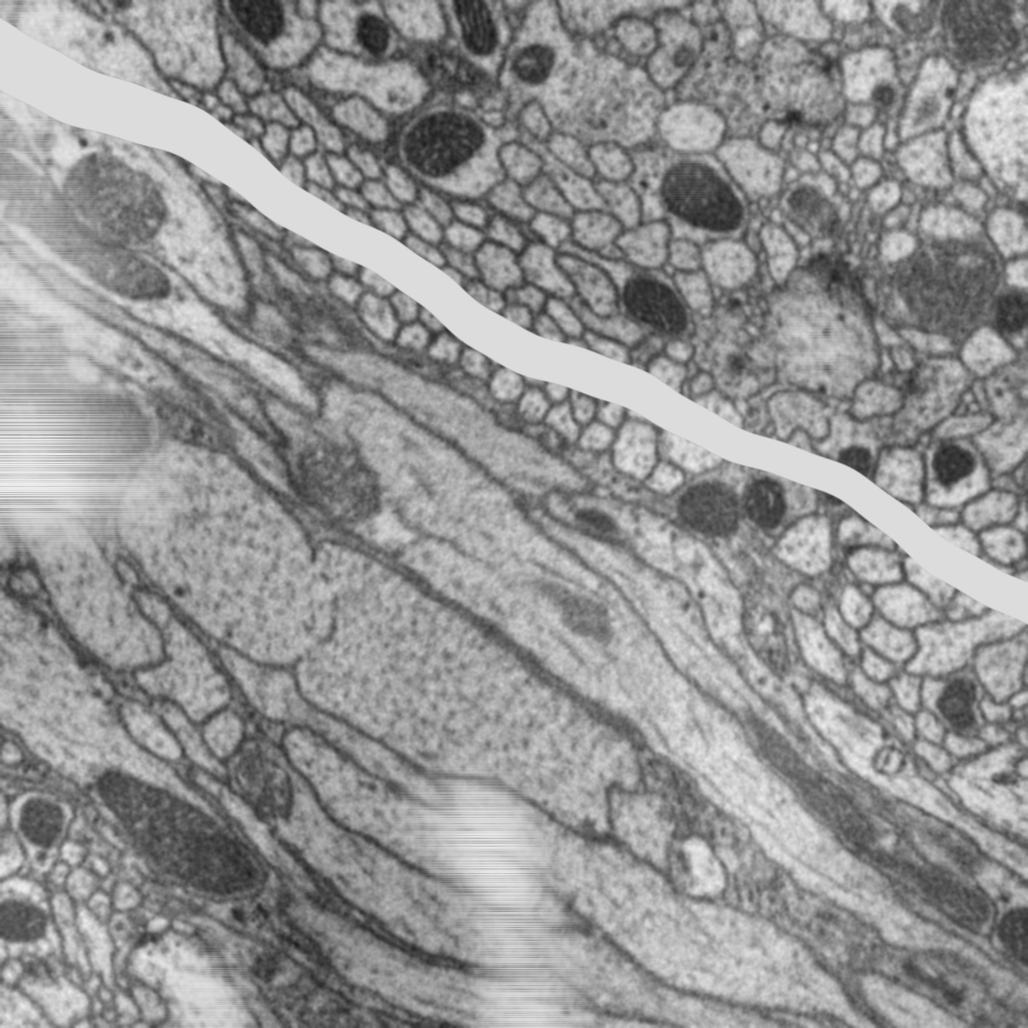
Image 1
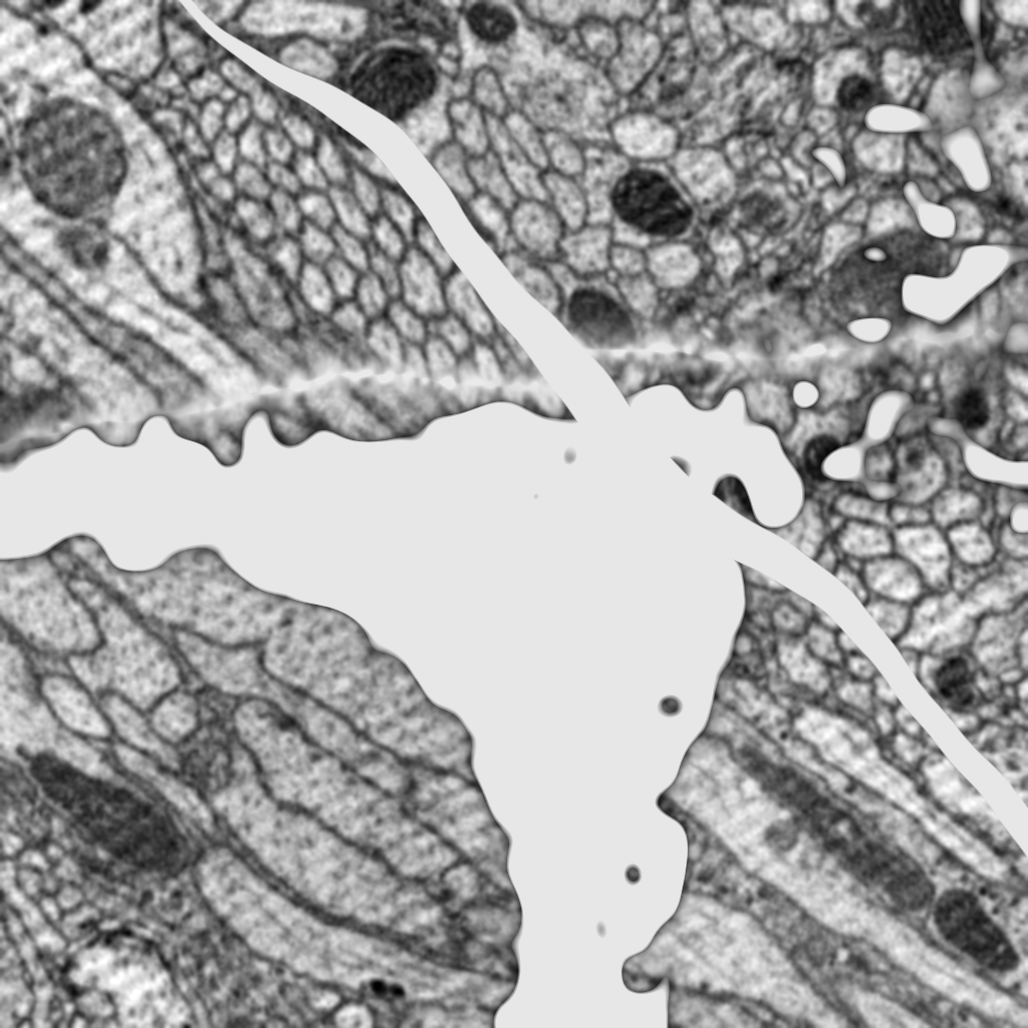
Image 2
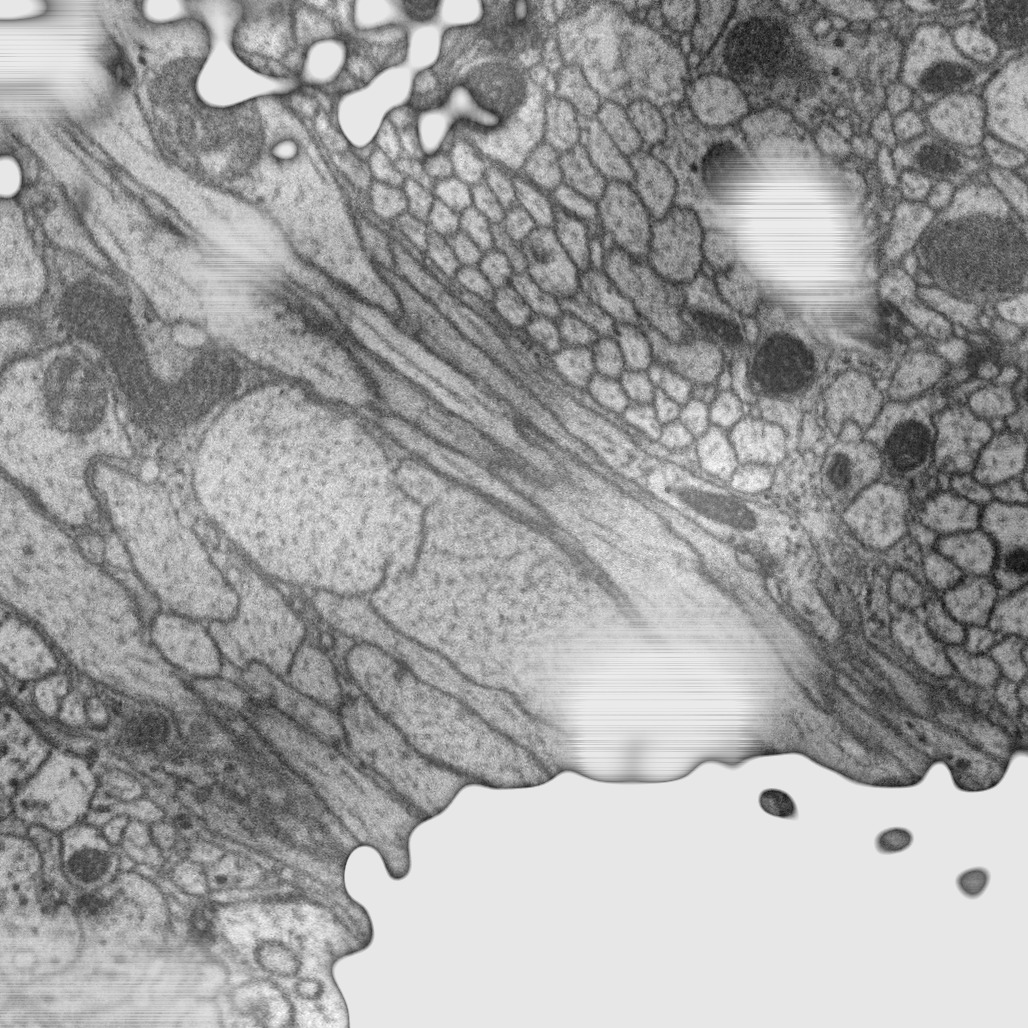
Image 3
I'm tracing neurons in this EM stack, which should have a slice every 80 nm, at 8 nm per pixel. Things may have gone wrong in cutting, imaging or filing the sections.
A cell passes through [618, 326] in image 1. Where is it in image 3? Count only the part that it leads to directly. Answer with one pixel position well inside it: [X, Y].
[702, 361]

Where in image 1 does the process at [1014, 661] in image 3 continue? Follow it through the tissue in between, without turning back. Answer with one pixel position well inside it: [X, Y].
[905, 688]

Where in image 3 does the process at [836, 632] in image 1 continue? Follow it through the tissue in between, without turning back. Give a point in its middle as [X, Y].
[948, 630]

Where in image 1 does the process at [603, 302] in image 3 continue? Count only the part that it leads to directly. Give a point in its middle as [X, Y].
[538, 260]

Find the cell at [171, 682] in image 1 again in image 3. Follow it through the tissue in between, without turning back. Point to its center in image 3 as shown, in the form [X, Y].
[264, 628]

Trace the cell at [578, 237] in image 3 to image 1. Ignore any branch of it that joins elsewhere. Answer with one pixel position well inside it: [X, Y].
[503, 230]

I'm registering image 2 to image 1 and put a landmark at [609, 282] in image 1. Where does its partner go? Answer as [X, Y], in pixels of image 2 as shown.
[551, 285]

